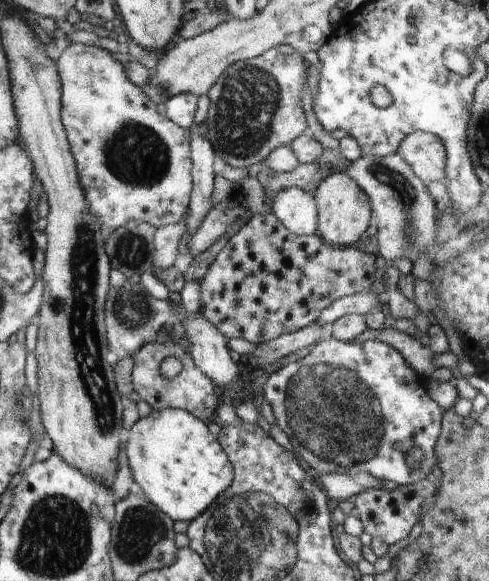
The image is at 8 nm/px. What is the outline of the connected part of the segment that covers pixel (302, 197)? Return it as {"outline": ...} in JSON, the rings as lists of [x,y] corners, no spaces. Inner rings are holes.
{"outline":[[[289,187],[273,197],[273,213],[279,223],[297,237],[315,235],[318,229],[318,211],[313,193],[299,187]]]}

